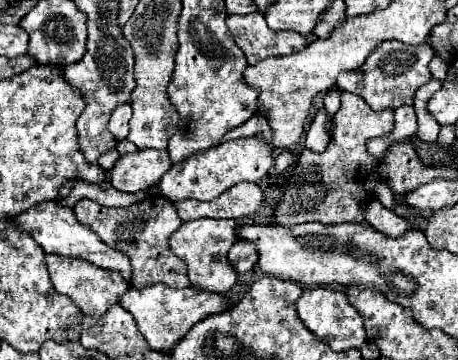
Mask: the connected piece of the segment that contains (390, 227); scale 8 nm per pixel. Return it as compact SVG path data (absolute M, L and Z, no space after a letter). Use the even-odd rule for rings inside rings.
M374 200L370 206L366 206L364 214L366 214L366 220L368 220L374 228L378 228L380 232L390 234L390 236L402 236L404 230L408 232L408 230L414 228L414 226L410 224L410 220L404 220L404 218L396 216L392 210L384 208L384 206L382 206L380 202L376 202L376 200Z

